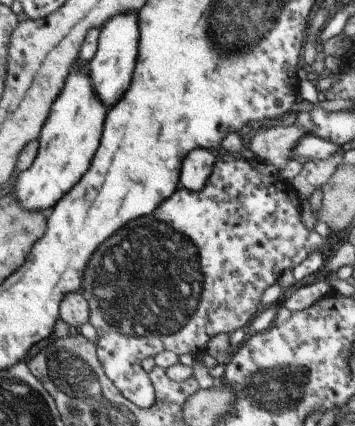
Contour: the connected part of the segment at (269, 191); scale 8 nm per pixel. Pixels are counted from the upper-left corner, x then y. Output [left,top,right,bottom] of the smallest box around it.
[81,153,323,408]

